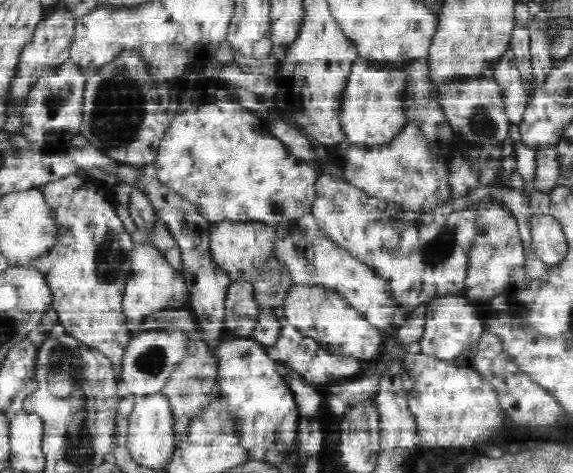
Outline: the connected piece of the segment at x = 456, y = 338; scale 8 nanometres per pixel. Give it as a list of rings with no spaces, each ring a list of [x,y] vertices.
[[[444,295],[430,300],[426,306],[426,324],[419,342],[418,351],[424,355],[448,360],[457,368],[474,369],[480,338],[485,334],[485,321],[478,316],[478,310],[468,304],[462,295]]]

